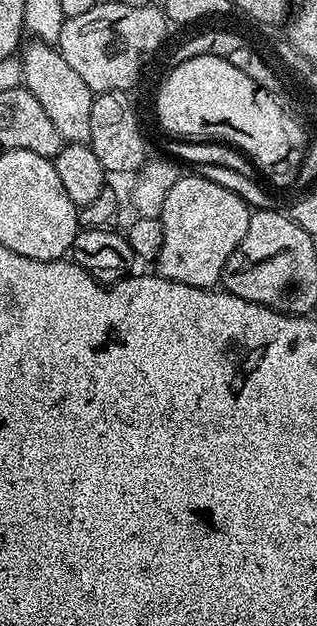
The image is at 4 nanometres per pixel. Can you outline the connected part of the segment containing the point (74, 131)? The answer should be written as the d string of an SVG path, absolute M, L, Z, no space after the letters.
M40 41L29 42L19 51L23 86L31 93L35 93L39 105L43 105L47 117L55 121L55 129L59 129L65 143L89 143L95 92L89 88L87 81L83 81L83 77L79 77L79 73L75 73L75 69L71 69L71 65L67 65L67 61L63 61L56 46Z

